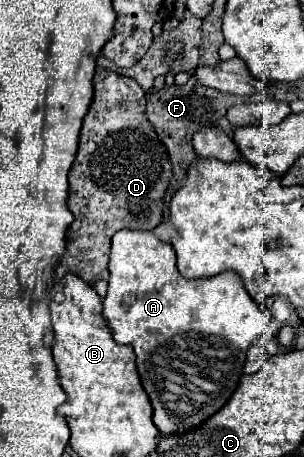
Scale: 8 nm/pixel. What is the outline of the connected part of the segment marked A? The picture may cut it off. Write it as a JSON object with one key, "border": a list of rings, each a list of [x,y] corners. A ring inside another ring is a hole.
{"border":[[[119,230],[111,240],[109,290],[103,300],[103,318],[117,344],[131,344],[137,354],[141,384],[153,404],[153,422],[163,436],[197,428],[215,414],[235,392],[243,374],[249,344],[259,346],[269,316],[247,296],[237,272],[223,272],[213,278],[187,280],[177,270],[171,244],[161,242],[153,232]]]}

